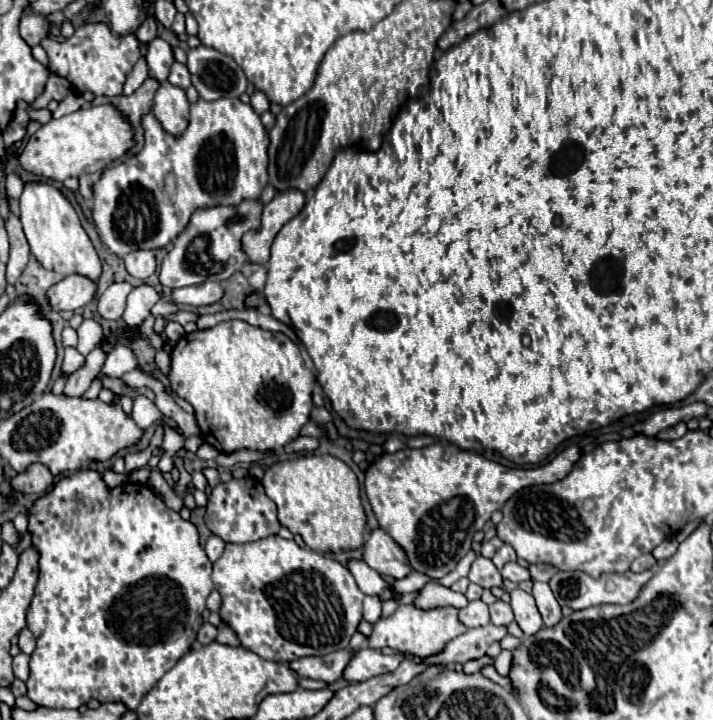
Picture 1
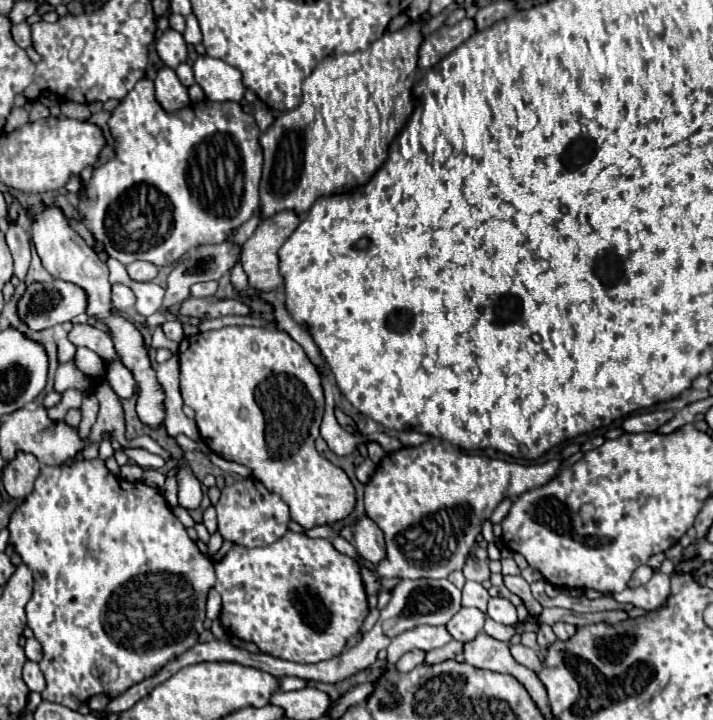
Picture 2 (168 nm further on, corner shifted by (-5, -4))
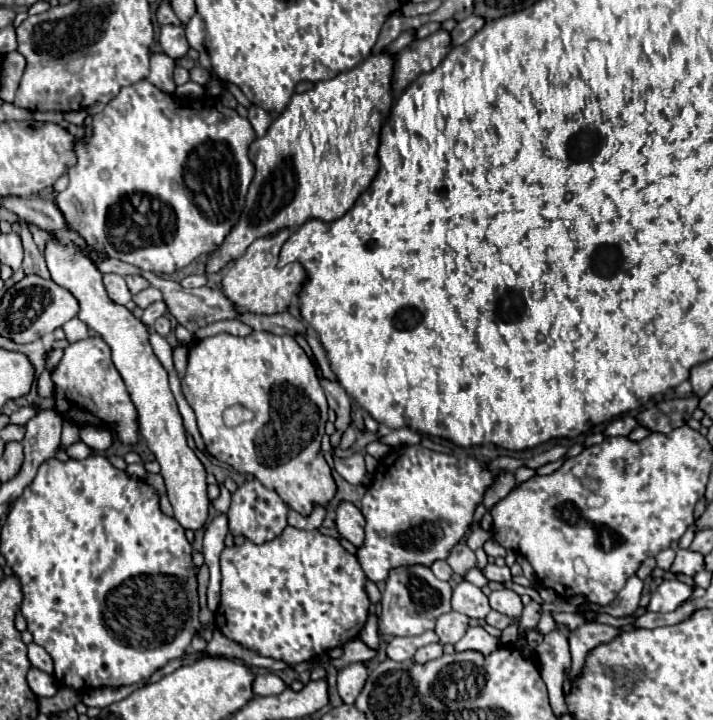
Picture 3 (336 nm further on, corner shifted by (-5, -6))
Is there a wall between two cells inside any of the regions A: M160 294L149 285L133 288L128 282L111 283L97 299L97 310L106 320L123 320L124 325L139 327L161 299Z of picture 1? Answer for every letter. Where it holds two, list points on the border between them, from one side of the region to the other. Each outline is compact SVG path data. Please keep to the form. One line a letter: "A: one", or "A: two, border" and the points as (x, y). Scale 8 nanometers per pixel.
A: two, border (132, 287), (126, 297), (125, 308), (121, 315), (122, 319)

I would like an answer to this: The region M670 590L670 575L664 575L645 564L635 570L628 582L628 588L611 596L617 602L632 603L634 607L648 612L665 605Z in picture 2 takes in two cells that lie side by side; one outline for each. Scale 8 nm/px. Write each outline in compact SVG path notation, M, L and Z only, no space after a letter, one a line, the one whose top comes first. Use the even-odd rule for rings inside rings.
M641 565L635 570L631 579L628 582L628 588L637 588L640 585L648 583L655 570L651 569L648 565Z
M655 571L648 583L637 588L625 588L624 591L611 596L621 603L632 603L636 608L646 612L658 609L665 605L670 596L670 575Z

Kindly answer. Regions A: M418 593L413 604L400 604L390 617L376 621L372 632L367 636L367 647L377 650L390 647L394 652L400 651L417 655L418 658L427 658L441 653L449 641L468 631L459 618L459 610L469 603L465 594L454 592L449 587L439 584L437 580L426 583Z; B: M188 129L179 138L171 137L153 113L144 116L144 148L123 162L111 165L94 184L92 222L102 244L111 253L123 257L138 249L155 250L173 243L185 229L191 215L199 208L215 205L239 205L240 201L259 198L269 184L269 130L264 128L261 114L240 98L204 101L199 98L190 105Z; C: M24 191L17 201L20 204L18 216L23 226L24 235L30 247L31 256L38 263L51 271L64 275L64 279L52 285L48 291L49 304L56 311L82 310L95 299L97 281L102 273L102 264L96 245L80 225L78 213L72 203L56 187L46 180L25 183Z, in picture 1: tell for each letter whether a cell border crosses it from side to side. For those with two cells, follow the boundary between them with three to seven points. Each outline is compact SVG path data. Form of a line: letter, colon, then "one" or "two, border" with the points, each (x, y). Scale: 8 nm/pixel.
A: two, border (412, 604), (420, 608), (442, 607), (450, 604), (459, 609)
B: one
C: two, border (64, 276), (72, 273), (83, 274), (95, 282)

